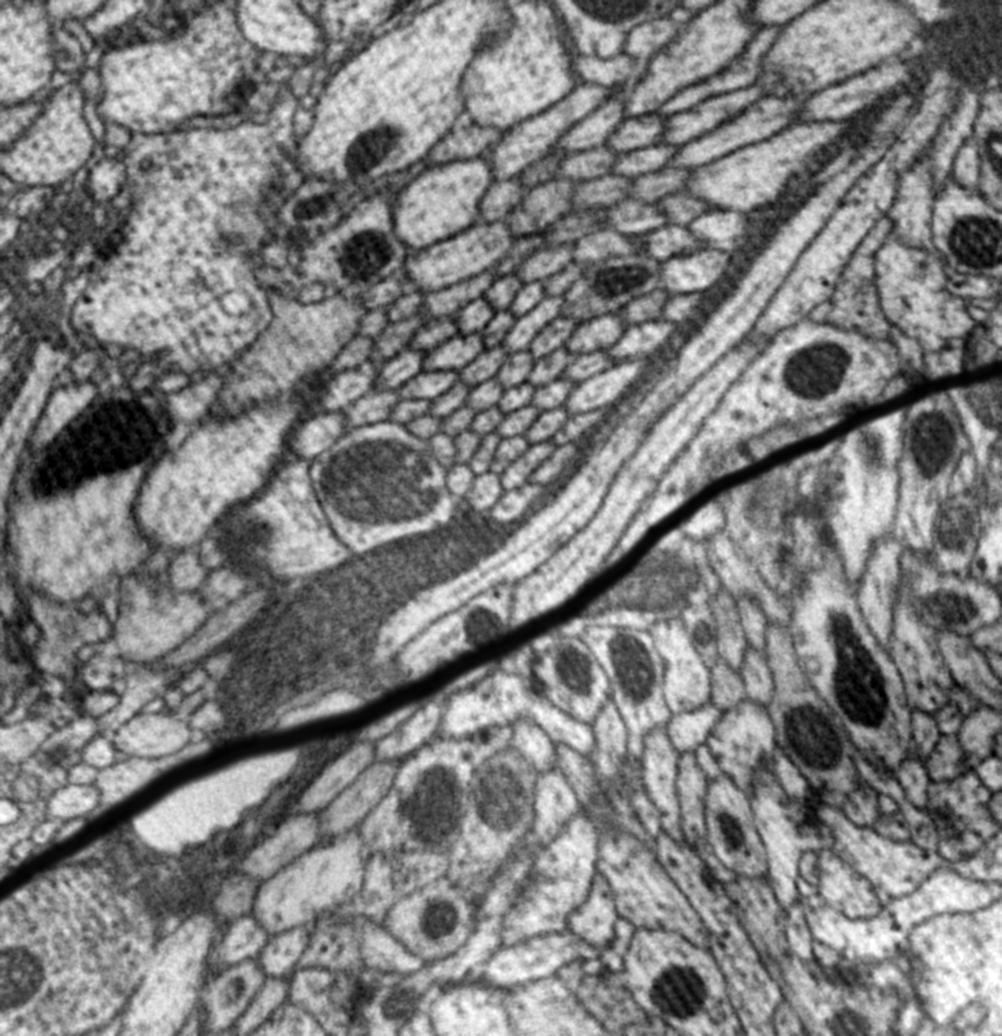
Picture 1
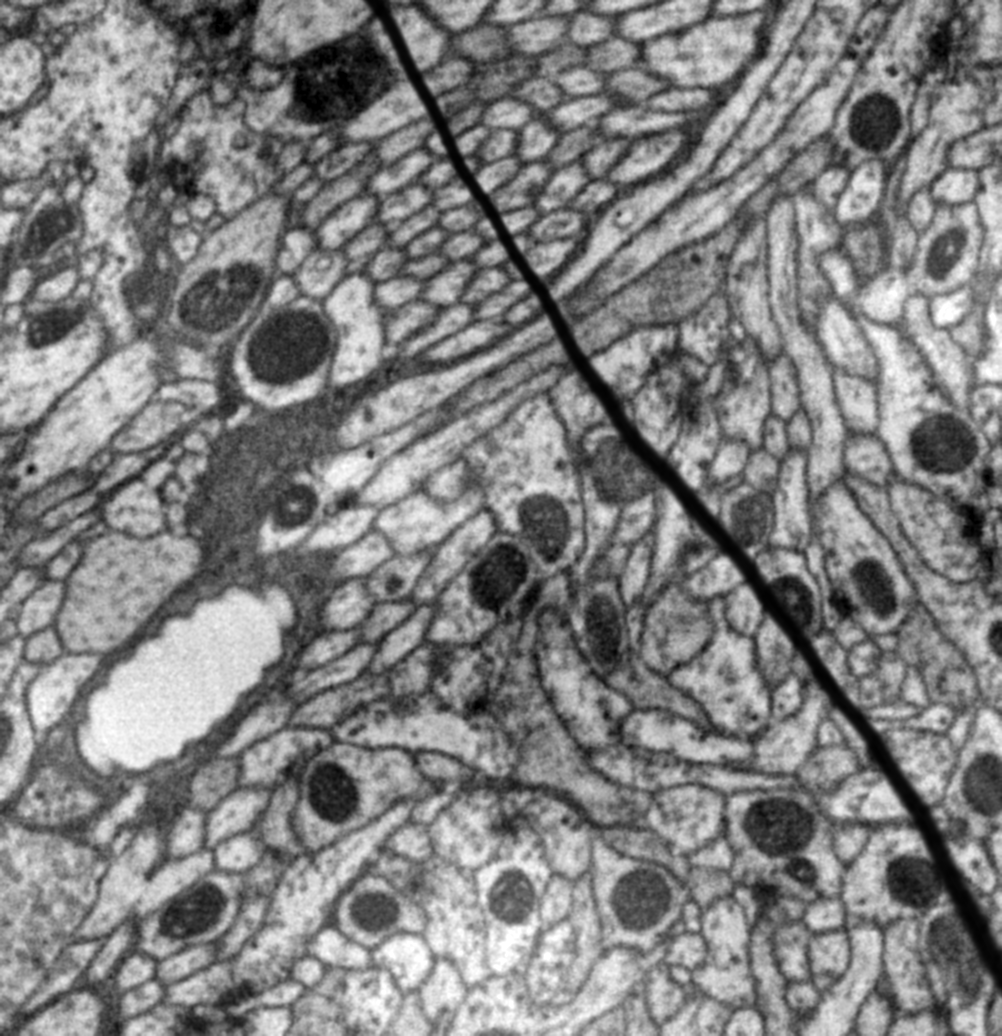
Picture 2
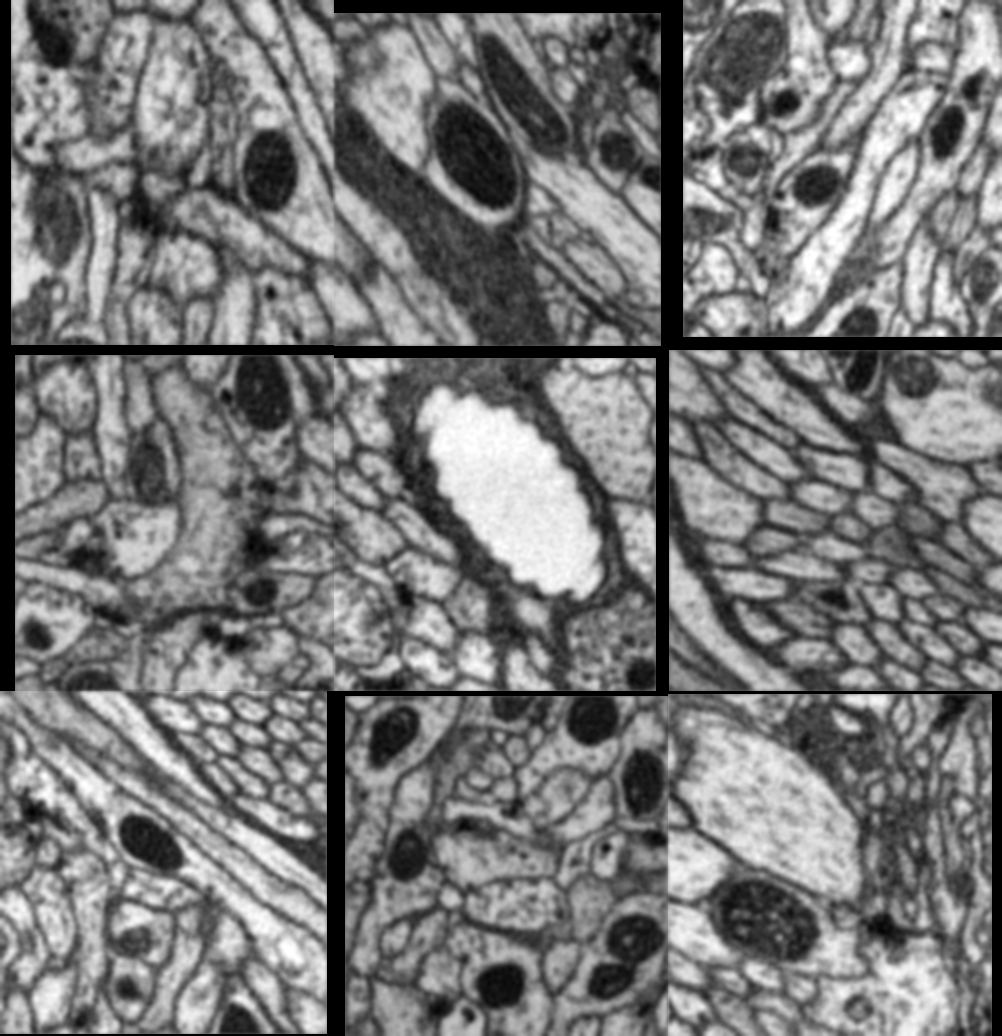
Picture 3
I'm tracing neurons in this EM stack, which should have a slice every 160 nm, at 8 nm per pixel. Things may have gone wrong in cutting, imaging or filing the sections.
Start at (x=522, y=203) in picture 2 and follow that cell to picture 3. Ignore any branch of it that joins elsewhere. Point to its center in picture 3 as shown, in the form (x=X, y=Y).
(x=883, y=633)

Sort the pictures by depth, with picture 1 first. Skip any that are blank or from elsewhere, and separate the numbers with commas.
1, 3, 2

